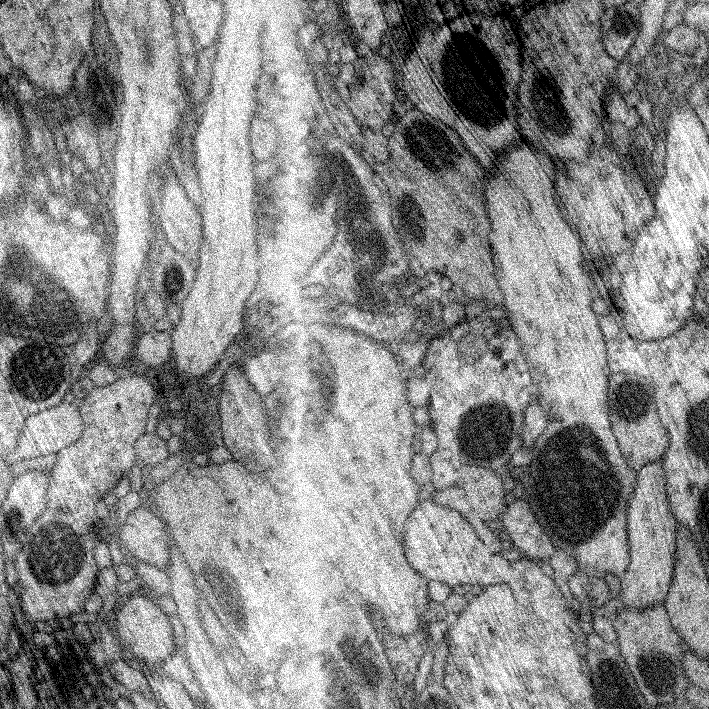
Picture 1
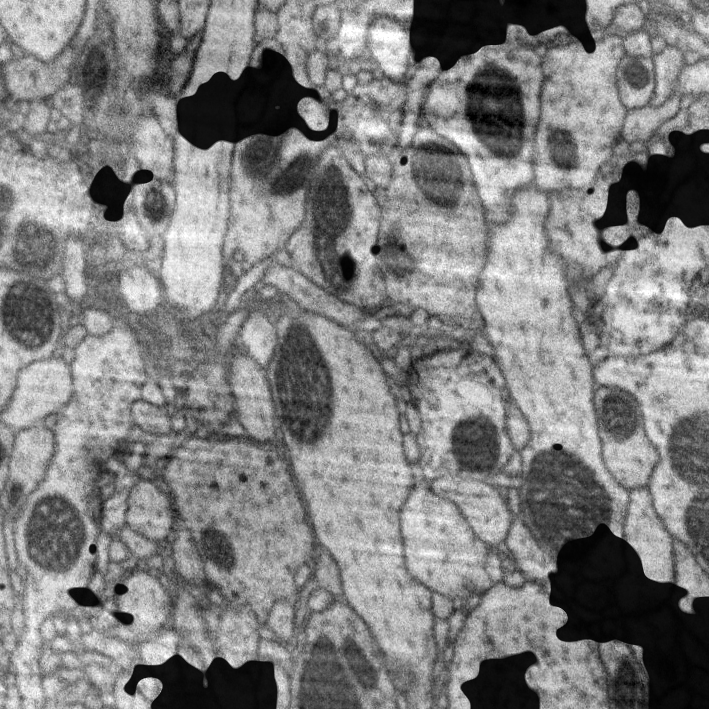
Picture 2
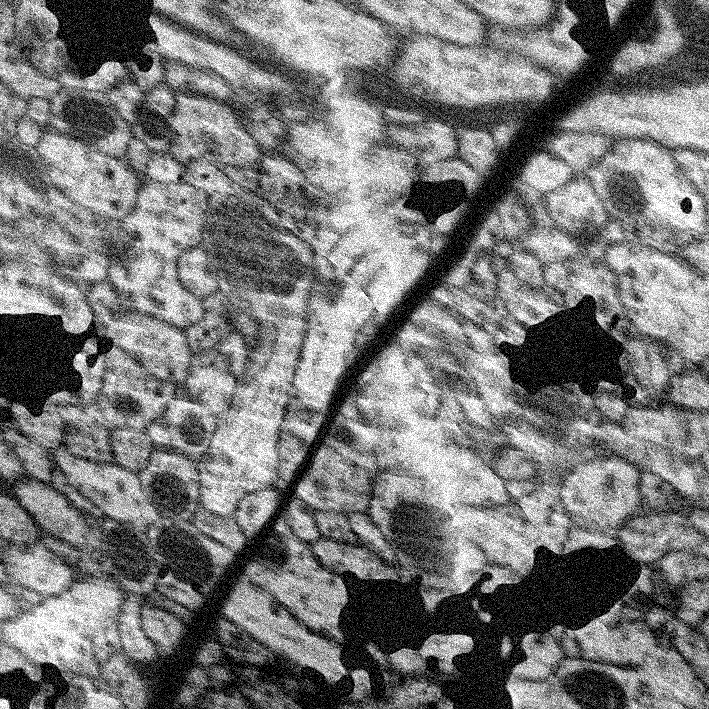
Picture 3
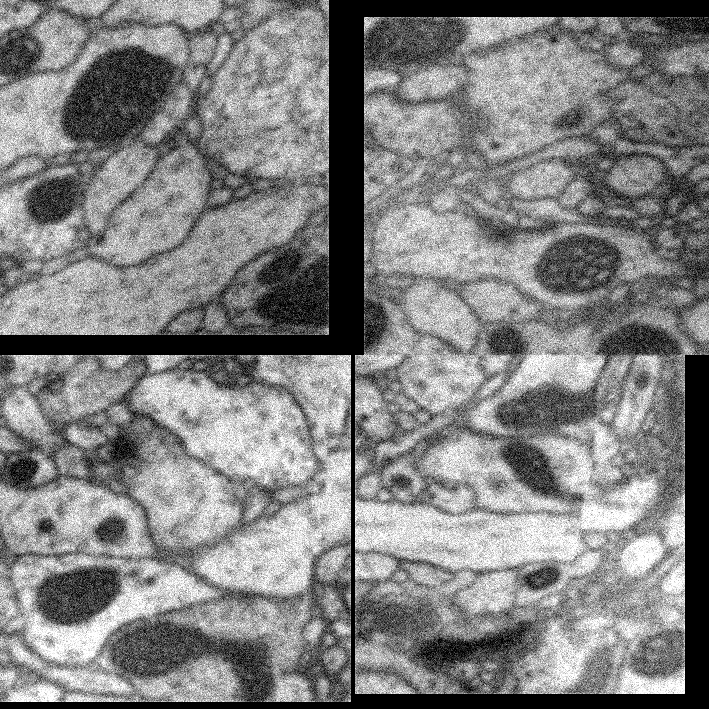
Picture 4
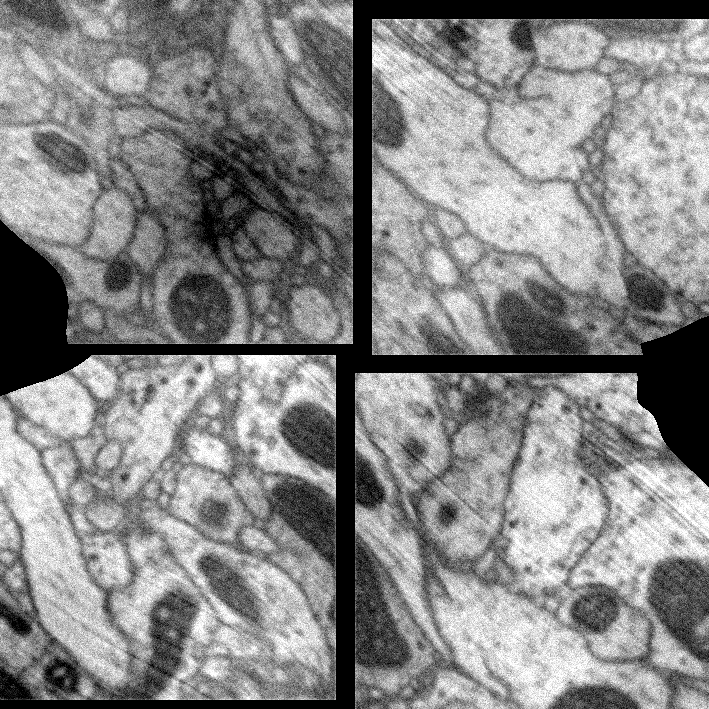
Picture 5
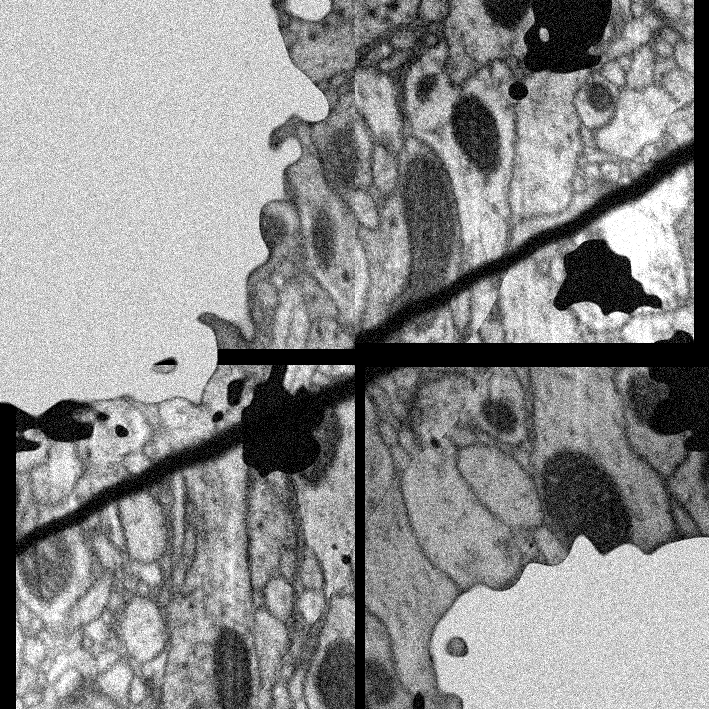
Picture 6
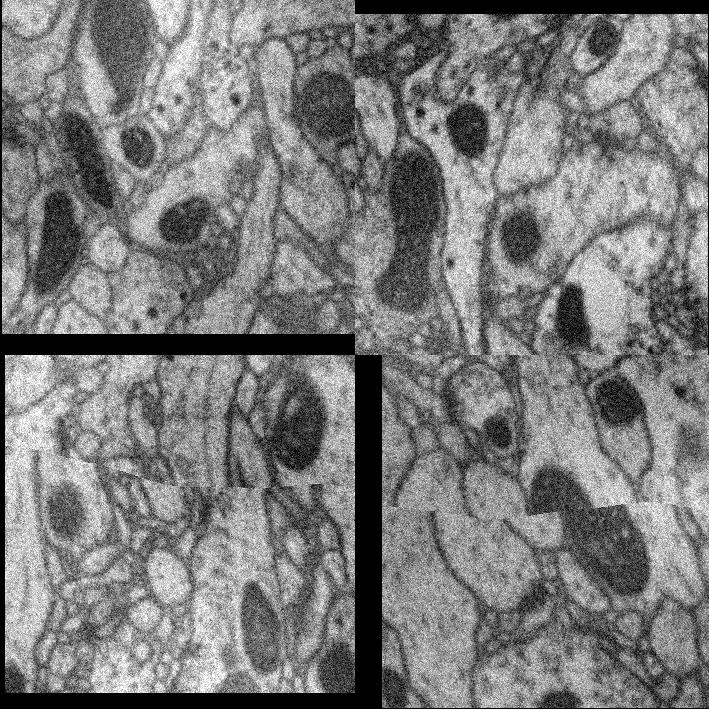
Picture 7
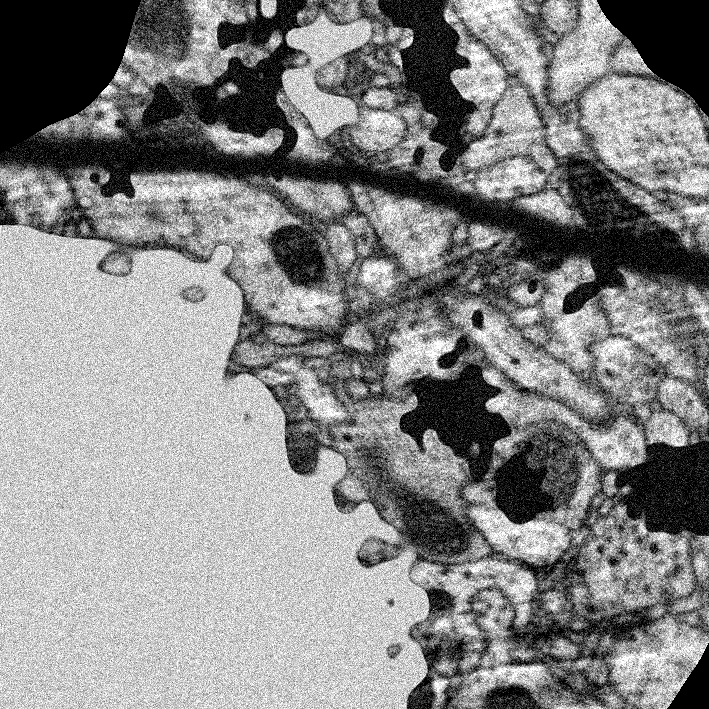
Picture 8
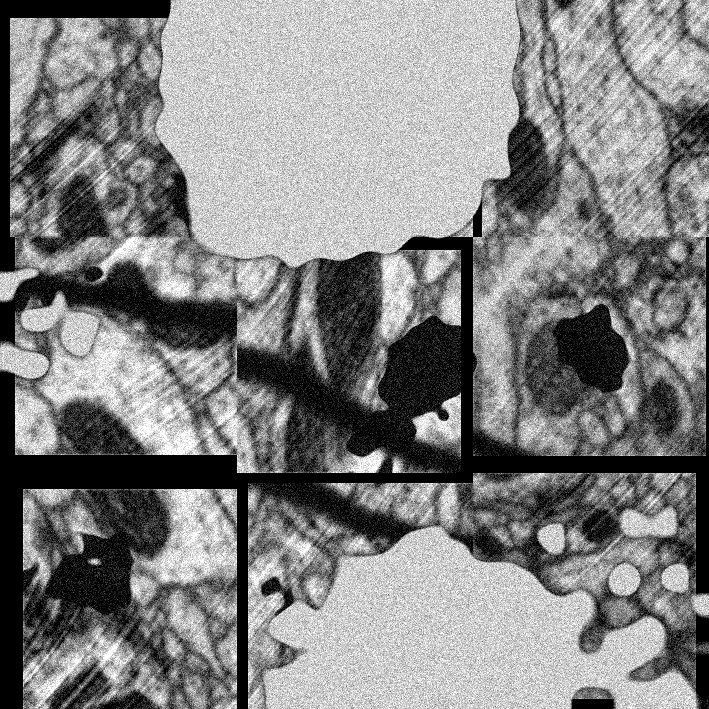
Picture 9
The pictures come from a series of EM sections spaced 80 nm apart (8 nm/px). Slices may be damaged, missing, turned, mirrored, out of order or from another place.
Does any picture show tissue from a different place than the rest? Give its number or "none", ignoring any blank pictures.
3

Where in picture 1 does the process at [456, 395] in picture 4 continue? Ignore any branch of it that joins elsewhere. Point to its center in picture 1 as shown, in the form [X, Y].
[368, 90]

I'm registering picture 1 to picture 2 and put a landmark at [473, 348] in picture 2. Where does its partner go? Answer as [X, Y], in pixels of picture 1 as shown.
[496, 325]

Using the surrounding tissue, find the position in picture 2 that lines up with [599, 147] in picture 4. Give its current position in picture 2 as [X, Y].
[182, 570]

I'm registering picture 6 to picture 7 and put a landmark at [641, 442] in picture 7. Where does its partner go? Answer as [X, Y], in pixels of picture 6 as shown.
[676, 440]

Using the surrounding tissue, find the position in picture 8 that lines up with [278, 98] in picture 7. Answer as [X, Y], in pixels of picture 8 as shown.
[579, 427]

